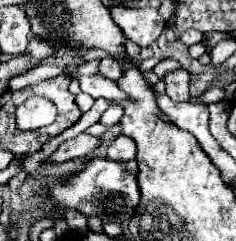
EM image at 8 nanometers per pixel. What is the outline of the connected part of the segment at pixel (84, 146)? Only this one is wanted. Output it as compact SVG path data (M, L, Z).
M80 133L78 137L74 139L68 139L64 141L50 157L46 163L64 163L64 161L70 161L74 157L86 157L92 153L94 147L98 147L100 139L98 137L90 137L86 133Z

